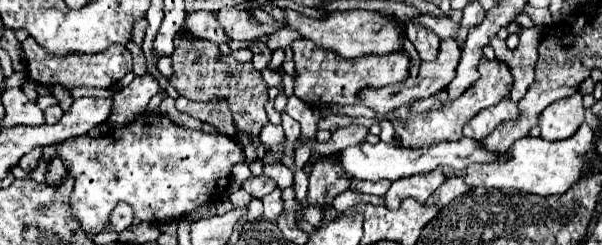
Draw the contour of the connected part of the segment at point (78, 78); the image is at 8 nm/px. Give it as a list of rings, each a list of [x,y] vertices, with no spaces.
[[[31,36],[21,42],[21,48],[25,52],[27,60],[27,72],[29,78],[43,86],[61,84],[65,88],[79,88],[79,86],[93,86],[93,88],[111,88],[117,84],[127,72],[131,72],[131,54],[121,44],[111,44],[111,48],[99,52],[99,54],[71,54],[71,56],[47,56]]]

